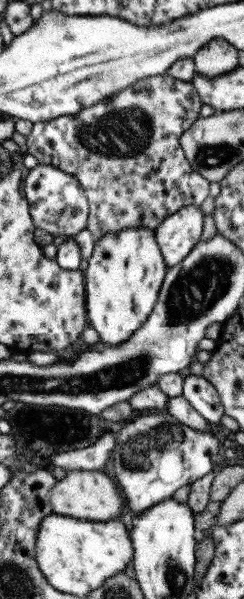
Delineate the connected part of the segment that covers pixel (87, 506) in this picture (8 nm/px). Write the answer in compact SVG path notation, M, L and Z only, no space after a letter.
M99 470L66 472L67 475L55 483L48 496L53 513L87 521L119 519L125 501L119 495L112 477Z

